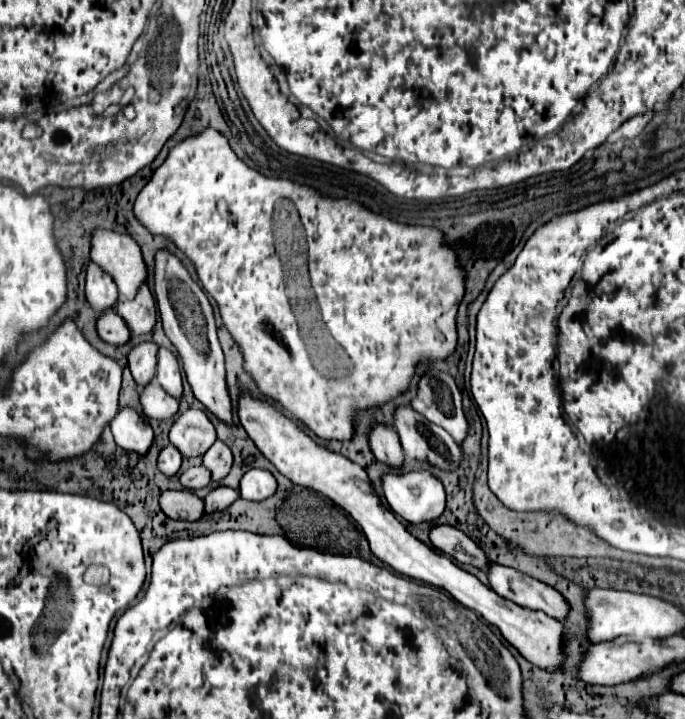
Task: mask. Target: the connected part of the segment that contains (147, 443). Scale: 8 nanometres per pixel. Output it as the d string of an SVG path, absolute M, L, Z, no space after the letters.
M124 408L116 414L116 418L110 422L112 434L116 444L126 452L146 454L152 446L152 428L140 414L132 408Z

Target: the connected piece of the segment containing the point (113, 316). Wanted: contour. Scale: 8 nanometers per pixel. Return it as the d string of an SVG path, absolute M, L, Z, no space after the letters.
M114 310L104 312L104 316L98 316L96 330L98 330L98 336L106 344L112 344L112 346L122 346L130 340L130 332L128 332L124 320Z

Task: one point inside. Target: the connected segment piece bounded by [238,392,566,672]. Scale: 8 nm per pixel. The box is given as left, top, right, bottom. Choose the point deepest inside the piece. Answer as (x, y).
(540, 639)

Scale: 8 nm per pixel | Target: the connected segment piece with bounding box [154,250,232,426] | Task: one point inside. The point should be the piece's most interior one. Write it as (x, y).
(185, 310)

